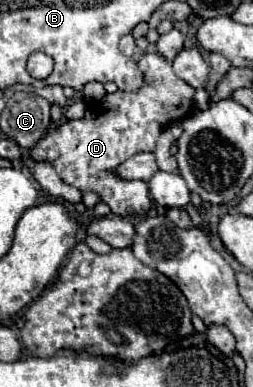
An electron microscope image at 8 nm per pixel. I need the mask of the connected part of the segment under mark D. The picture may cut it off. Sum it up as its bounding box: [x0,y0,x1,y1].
[30,54,194,216]

